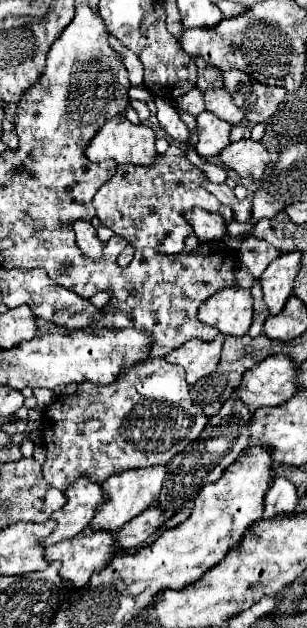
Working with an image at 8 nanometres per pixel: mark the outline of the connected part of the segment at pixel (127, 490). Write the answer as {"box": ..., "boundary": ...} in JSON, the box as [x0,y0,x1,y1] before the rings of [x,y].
{"box":[90,465,166,531],"boundary":[[[154,465],[154,467],[142,467],[142,469],[130,469],[130,471],[122,471],[116,475],[110,475],[104,483],[104,505],[98,507],[98,515],[94,515],[90,527],[94,529],[106,529],[106,531],[118,531],[122,525],[126,525],[132,517],[140,515],[142,511],[146,511],[146,507],[150,507],[162,489],[166,477],[166,465]]]}

